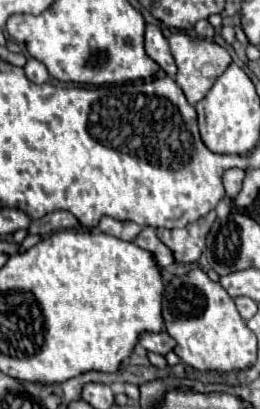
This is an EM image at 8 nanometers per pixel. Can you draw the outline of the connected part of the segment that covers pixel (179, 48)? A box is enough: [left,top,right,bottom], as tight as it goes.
[168,32,232,106]

